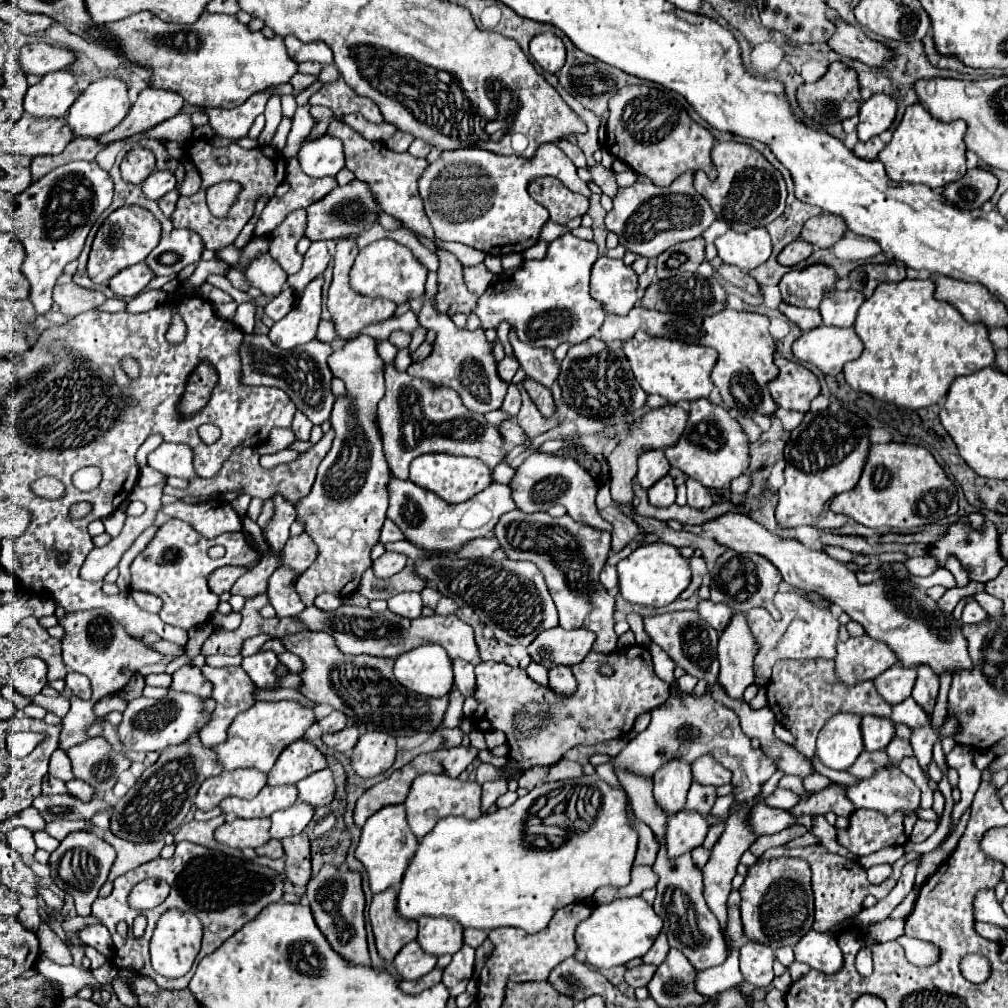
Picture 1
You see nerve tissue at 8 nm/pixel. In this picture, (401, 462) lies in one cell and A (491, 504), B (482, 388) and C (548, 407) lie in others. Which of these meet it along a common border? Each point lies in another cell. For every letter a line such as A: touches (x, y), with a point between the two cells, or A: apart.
A: touches (398, 478)
B: touches (448, 388)
C: apart

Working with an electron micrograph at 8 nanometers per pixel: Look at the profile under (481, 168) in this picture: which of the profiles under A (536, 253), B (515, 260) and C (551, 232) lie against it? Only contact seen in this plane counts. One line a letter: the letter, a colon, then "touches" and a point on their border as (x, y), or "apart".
A: touches (531, 246)
B: touches (511, 251)
C: touches (541, 228)

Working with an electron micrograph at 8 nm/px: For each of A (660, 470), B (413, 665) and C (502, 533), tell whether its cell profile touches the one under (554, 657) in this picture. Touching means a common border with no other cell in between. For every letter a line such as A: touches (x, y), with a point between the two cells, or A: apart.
A: apart
B: apart
C: touches (581, 627)

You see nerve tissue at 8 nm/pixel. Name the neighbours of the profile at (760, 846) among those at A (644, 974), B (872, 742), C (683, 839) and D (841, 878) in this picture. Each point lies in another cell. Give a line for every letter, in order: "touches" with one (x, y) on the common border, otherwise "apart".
A: apart
B: apart
C: apart
D: touches (768, 849)

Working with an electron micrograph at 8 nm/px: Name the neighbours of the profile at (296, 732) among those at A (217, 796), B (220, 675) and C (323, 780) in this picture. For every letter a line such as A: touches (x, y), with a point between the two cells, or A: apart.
A: touches (246, 768)
B: touches (229, 726)
C: apart

